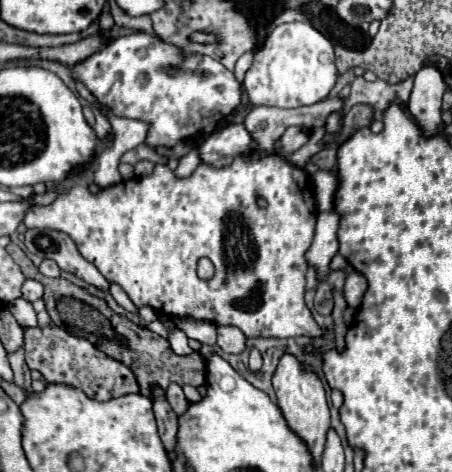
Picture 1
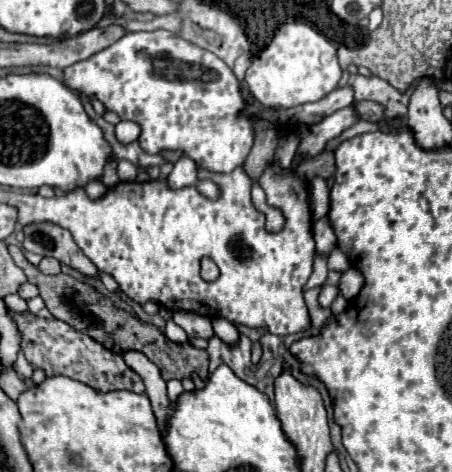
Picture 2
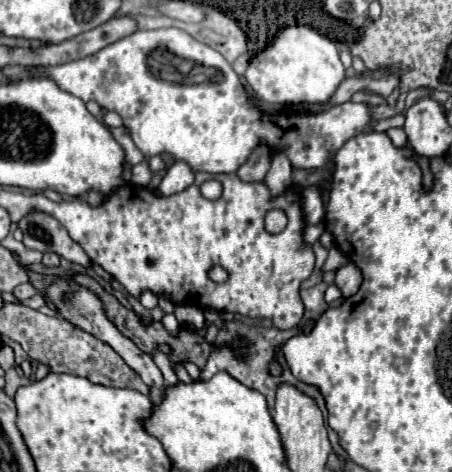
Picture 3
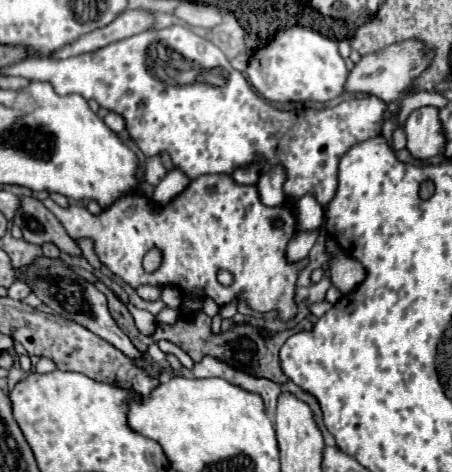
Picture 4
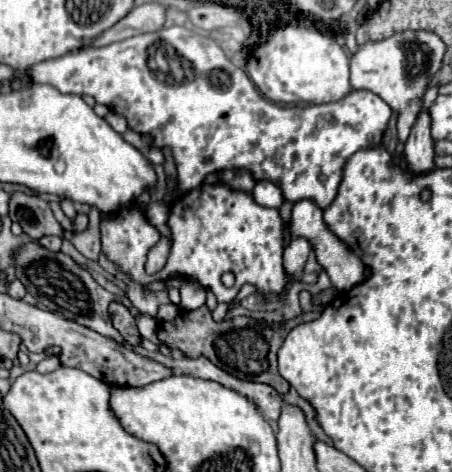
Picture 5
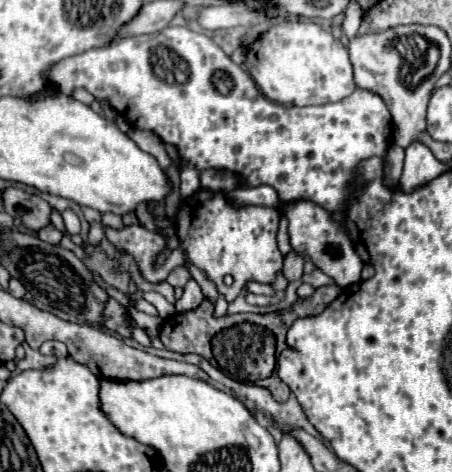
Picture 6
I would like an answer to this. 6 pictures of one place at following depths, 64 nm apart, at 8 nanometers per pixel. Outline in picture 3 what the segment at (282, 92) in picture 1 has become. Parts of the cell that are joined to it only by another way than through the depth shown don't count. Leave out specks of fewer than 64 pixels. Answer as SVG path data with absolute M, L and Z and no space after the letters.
M288 26L268 48L252 58L244 76L256 96L268 104L290 106L302 102L326 102L344 80L344 64L330 38L318 34L310 26Z

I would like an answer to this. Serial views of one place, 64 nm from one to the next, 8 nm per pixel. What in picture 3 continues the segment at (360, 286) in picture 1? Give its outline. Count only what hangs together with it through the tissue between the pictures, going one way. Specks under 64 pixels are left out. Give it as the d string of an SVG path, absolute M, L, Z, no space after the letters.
M348 262L348 264L340 266L336 270L334 284L340 288L340 292L342 292L344 298L352 296L352 292L356 292L360 288L360 284L362 284L362 272L360 272L360 268L354 262Z

